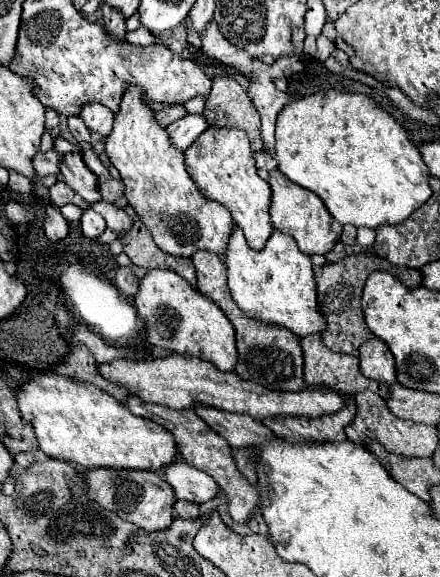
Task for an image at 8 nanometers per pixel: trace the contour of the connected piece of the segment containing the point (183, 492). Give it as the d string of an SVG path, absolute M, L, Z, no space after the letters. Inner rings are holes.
M171 462L165 468L161 468L161 474L165 476L167 484L173 488L175 498L189 500L195 504L207 502L217 496L219 486L213 482L213 478L187 462Z

